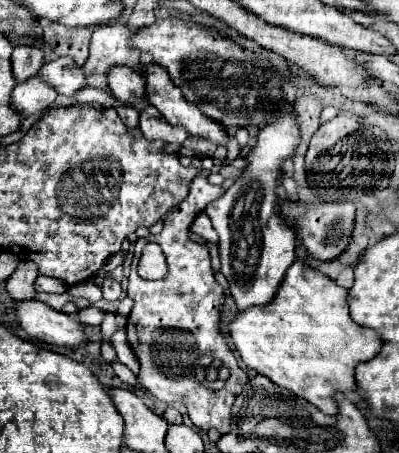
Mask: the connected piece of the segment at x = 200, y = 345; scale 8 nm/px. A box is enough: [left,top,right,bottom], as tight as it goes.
[127,176,249,434]

